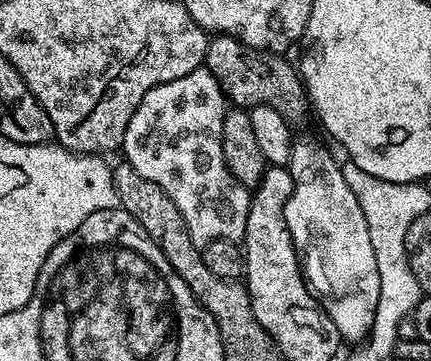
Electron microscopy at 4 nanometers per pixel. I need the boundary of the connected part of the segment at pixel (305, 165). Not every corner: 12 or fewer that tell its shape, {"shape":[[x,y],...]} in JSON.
{"shape":[[296,142],[285,225],[344,344],[381,293],[340,160]]}

